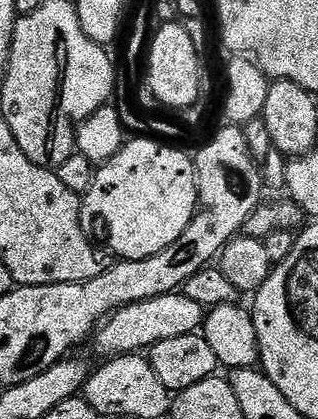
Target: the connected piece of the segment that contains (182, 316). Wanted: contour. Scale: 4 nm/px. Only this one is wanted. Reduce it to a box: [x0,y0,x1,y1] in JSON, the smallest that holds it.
[95,292,206,356]

